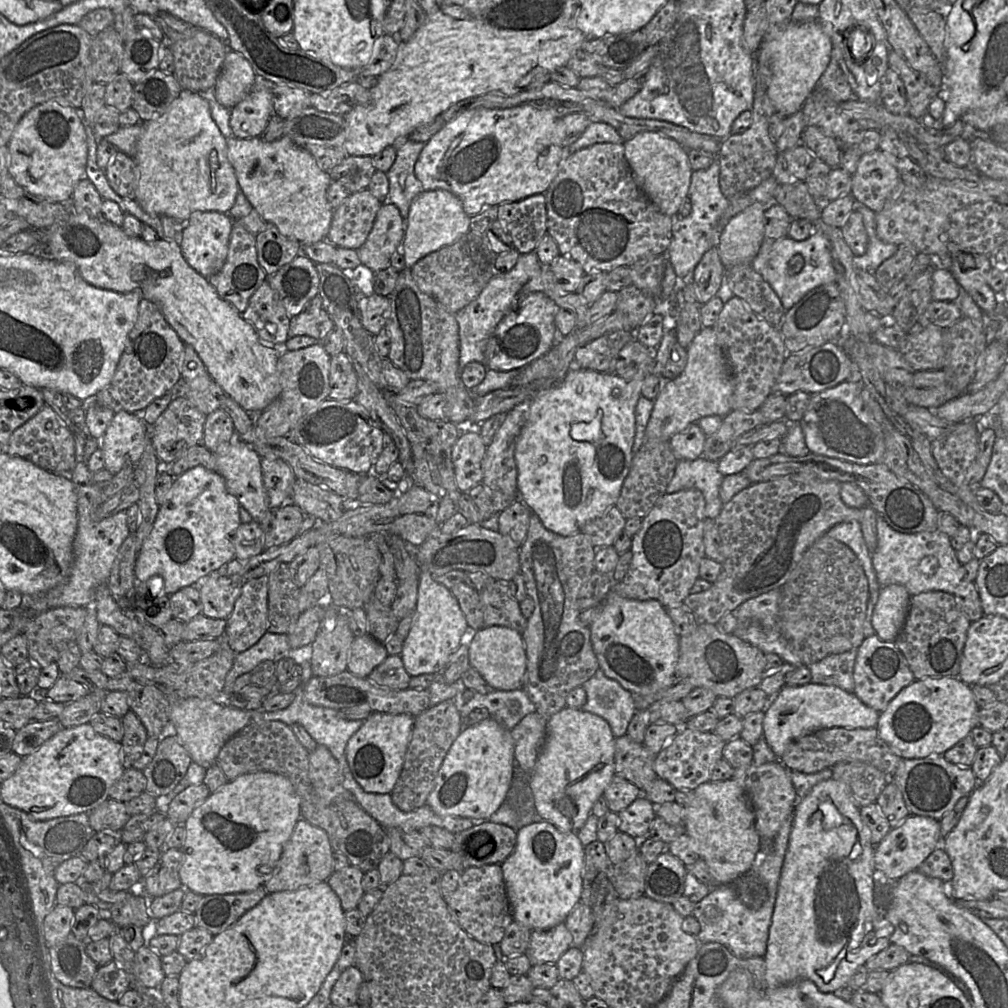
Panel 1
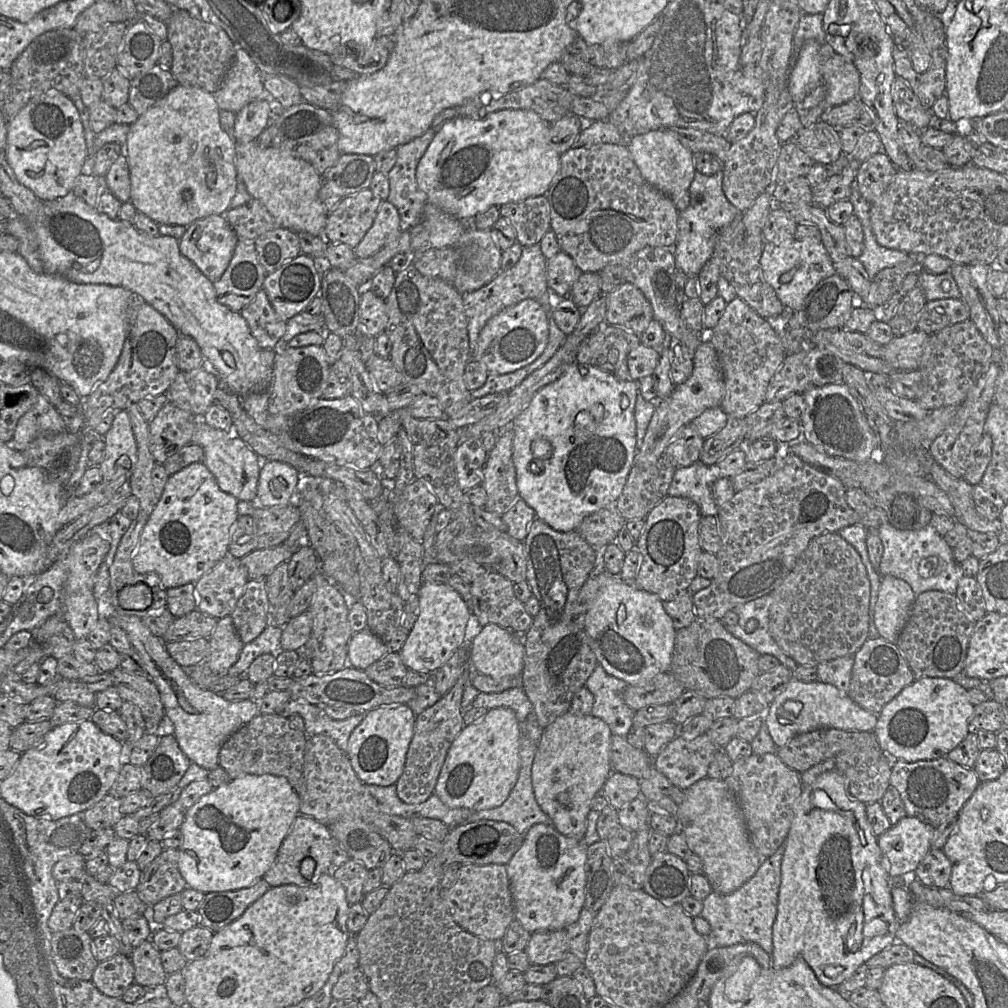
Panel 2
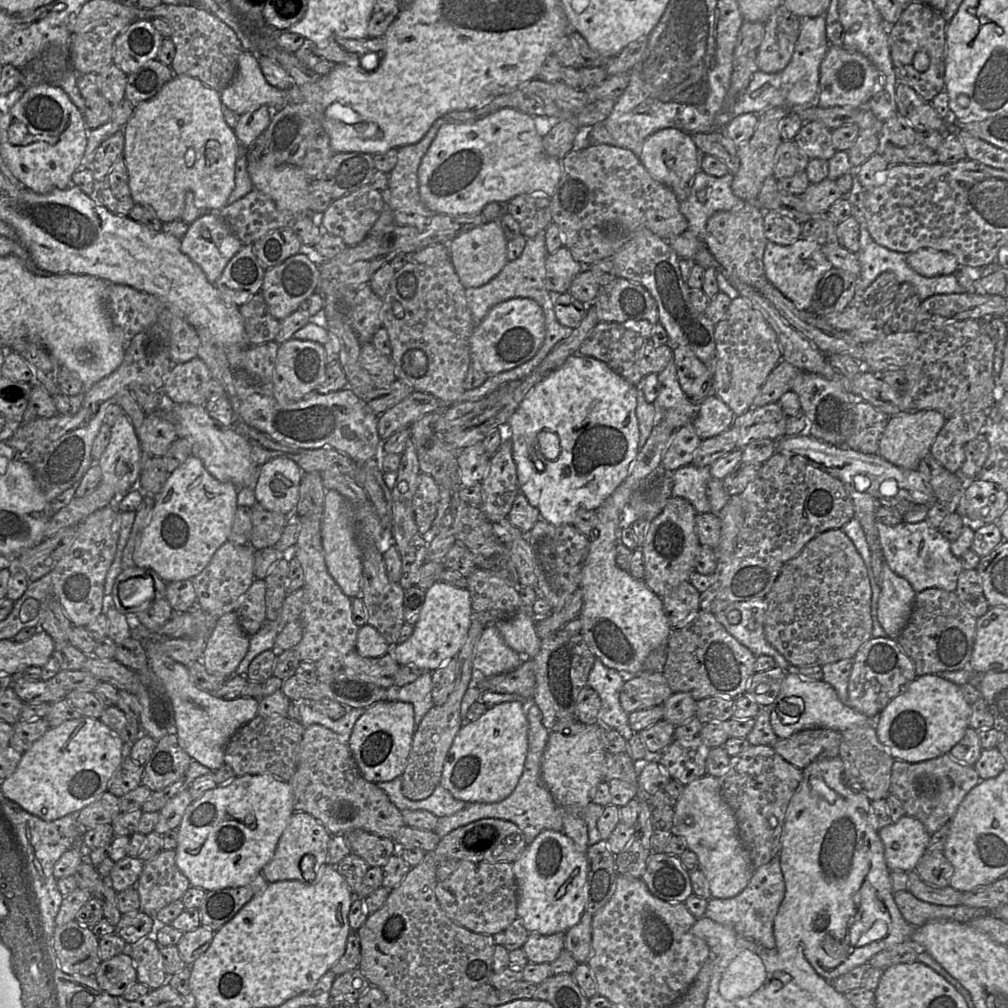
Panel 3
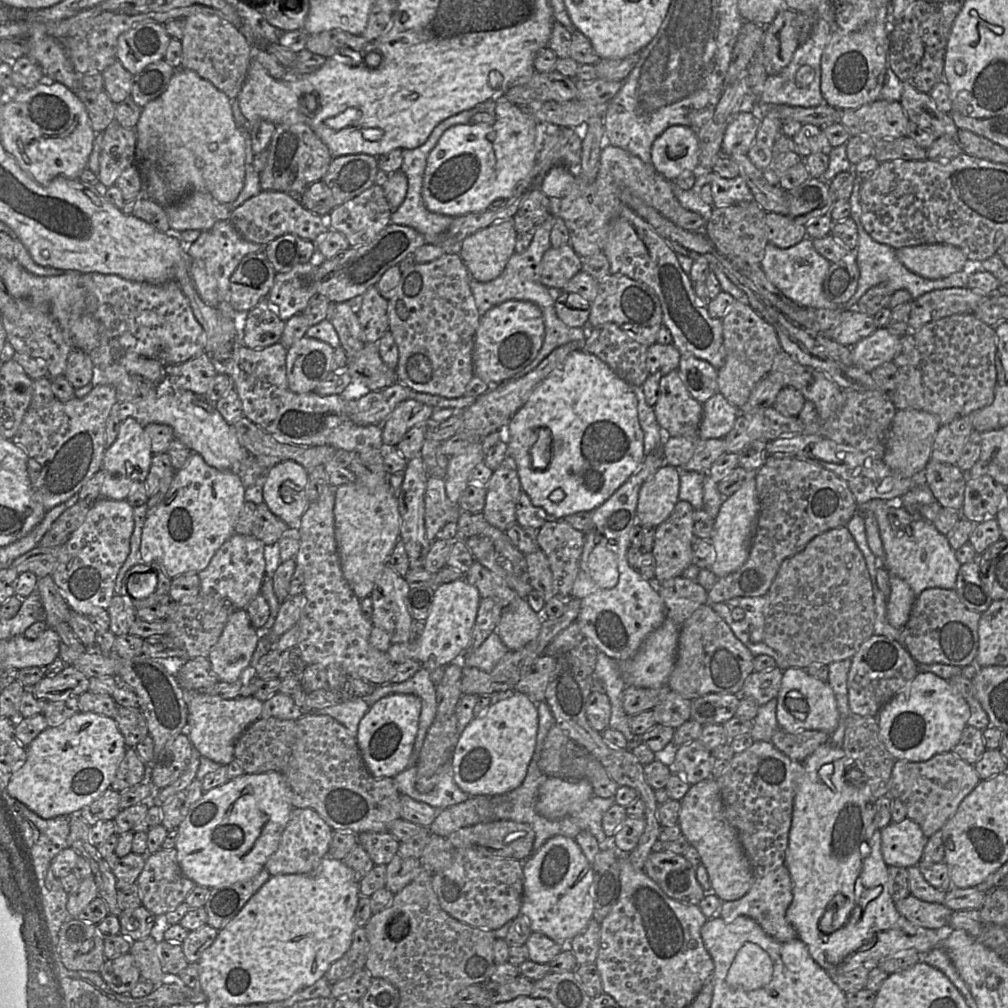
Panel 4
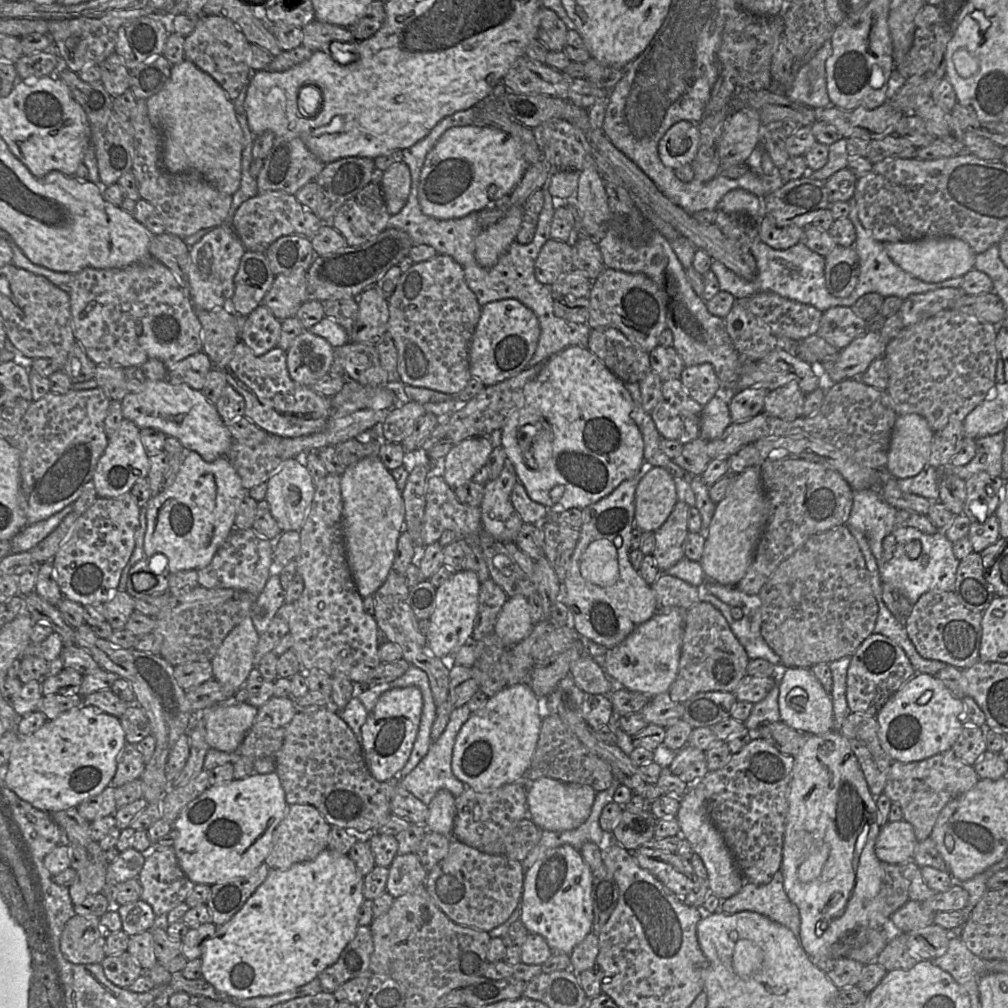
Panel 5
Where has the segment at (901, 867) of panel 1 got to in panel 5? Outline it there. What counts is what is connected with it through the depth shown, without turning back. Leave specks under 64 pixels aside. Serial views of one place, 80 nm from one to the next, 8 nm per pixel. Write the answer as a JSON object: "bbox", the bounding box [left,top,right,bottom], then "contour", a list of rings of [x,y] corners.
{"bbox":[875,820,917,865],"contour":[[[906,820],[884,824],[875,843],[875,853],[881,862],[903,865],[913,860],[917,840],[913,826]]]}

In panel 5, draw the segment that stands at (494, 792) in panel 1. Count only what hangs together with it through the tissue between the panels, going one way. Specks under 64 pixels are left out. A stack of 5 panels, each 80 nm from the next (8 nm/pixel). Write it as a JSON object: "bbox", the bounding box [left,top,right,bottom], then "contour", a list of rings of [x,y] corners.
{"bbox":[452,682,542,792],"contour":[[[521,682],[503,688],[489,697],[484,707],[471,712],[460,729],[452,754],[453,774],[477,792],[490,792],[521,781],[537,748],[542,720],[538,696],[528,684]]]}

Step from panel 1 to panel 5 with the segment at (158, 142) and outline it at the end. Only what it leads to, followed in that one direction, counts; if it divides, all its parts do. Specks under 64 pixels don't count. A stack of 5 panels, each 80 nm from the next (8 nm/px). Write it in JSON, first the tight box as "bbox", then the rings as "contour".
{"bbox":[146,59,243,196],"contour":[[[184,59],[172,66],[163,88],[146,101],[148,115],[162,135],[164,168],[172,174],[196,173],[220,192],[232,196],[241,183],[243,132],[236,118],[233,101],[225,90],[209,74]]]}

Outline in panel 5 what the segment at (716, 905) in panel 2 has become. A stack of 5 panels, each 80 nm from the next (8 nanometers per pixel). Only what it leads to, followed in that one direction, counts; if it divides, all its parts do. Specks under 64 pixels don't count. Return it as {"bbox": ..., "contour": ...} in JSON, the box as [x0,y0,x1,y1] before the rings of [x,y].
{"bbox":[722,870,800,938],"contour":[[[778,870],[768,884],[756,885],[745,882],[741,890],[723,900],[722,912],[735,914],[752,911],[762,914],[791,930],[796,938],[800,936],[800,913],[784,889],[784,878]]]}

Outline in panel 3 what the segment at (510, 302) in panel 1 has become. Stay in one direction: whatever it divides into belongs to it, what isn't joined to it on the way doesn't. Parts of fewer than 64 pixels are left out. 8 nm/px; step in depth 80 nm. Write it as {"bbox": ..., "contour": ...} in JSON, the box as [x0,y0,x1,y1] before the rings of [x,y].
{"bbox":[465,231,573,365],"contour":[[[540,231],[536,236],[527,238],[521,255],[513,261],[507,261],[502,270],[488,283],[476,288],[465,288],[465,297],[471,311],[474,329],[491,308],[497,304],[513,298],[530,298],[535,300],[542,308],[545,317],[545,338],[537,353],[529,360],[529,363],[539,365],[553,347],[561,340],[571,335],[573,329],[561,325],[555,315],[550,291],[545,285],[546,257],[548,255],[545,245],[545,231]]]}

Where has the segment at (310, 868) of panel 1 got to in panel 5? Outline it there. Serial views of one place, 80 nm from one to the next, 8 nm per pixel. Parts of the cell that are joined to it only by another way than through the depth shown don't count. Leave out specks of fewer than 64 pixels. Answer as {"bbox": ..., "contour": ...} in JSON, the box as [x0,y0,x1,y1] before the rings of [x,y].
{"bbox":[265,804,331,870],"contour":[[[310,804],[288,806],[285,817],[273,833],[272,849],[265,859],[270,869],[285,870],[295,863],[311,861],[328,848],[331,825],[316,807]]]}

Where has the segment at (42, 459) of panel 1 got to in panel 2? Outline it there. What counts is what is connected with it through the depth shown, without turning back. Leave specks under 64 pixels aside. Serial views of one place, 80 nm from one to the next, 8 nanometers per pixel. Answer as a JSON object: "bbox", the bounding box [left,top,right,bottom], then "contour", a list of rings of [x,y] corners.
{"bbox":[12,393,66,452],"contour":[[[39,393],[33,407],[24,414],[15,429],[12,446],[23,452],[41,434],[57,434],[66,431],[66,424],[56,407]]]}

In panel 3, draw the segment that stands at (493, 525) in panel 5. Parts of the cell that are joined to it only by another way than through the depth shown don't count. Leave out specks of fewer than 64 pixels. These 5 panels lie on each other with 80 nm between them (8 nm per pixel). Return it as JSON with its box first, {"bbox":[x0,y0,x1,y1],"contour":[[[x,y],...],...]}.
{"bbox":[481,440,520,522],"contour":[[[510,440],[502,441],[497,452],[490,458],[488,471],[481,485],[481,510],[485,517],[490,522],[507,518],[520,493]]]}

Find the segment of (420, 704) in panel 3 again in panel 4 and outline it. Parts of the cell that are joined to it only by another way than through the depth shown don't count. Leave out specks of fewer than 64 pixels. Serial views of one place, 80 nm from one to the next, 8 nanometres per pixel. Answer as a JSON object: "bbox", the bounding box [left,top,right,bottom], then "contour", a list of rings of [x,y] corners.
{"bbox":[363,667,436,767],"contour":[[[420,667],[410,679],[401,683],[375,686],[370,694],[363,697],[369,707],[379,699],[392,694],[412,694],[420,699],[421,712],[419,715],[418,729],[408,767],[416,765],[427,731],[436,719],[435,688],[436,685],[430,678],[429,670]]]}

